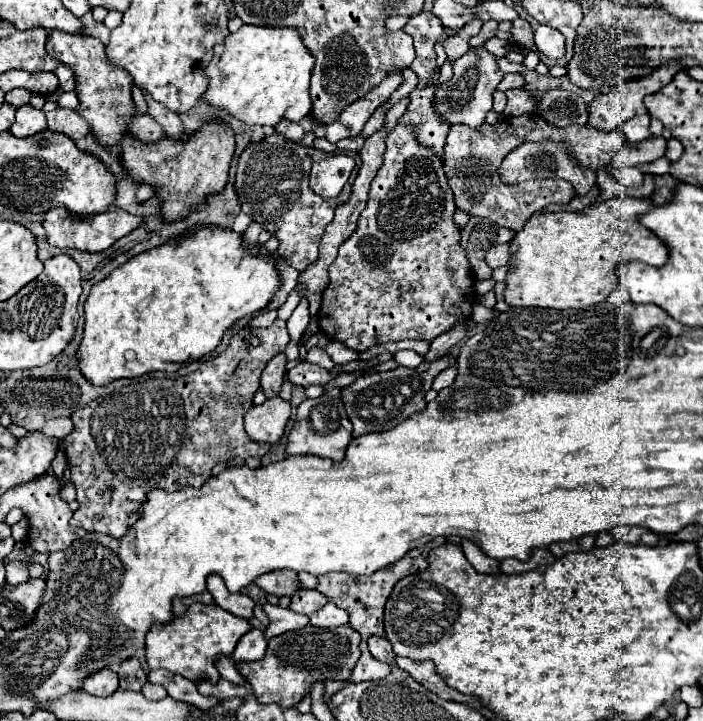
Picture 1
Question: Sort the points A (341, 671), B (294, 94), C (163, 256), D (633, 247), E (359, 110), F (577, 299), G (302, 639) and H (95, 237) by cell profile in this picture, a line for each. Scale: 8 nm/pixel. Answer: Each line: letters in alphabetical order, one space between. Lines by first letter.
A G
B
C
D F
E
H

